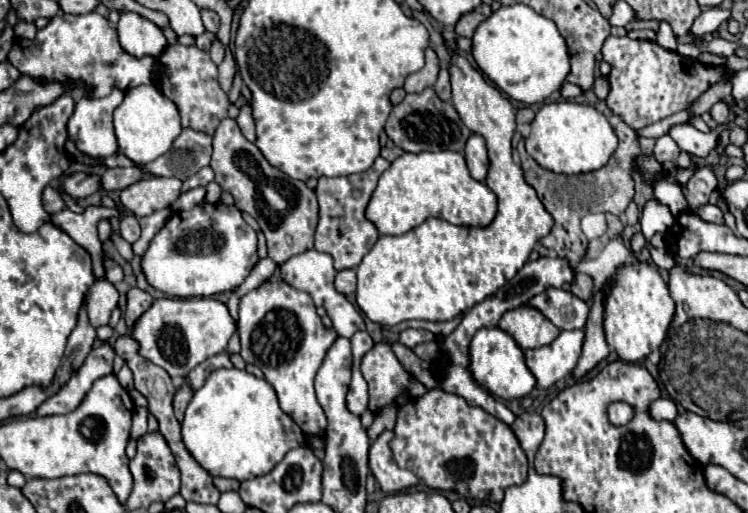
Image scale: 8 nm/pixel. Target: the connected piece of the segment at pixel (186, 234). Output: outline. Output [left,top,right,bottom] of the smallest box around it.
[142,203,258,297]

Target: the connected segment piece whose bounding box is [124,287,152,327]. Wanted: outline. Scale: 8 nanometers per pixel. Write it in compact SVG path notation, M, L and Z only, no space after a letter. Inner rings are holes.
M132 287L132 289L128 291L128 307L126 307L126 315L124 315L126 325L132 327L134 321L136 321L150 305L152 305L152 297L150 297L146 291L142 291L142 289L138 289L138 287Z

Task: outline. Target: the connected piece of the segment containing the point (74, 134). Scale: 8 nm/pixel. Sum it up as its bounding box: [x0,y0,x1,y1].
[68,89,124,157]

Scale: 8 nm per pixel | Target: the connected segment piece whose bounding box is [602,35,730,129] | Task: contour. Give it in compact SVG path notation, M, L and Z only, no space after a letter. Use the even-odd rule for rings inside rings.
M610 35L602 45L602 57L612 67L608 75L610 93L606 97L606 105L632 129L642 129L668 115L688 109L702 93L730 73L726 65L704 65L698 59L666 51L656 41L638 41L630 37Z

